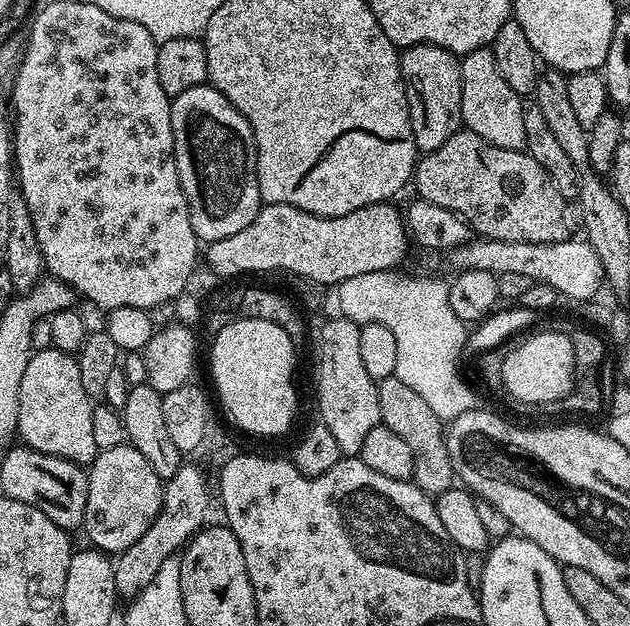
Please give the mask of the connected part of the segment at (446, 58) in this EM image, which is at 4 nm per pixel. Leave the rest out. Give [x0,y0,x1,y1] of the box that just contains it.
[400,44,463,154]

